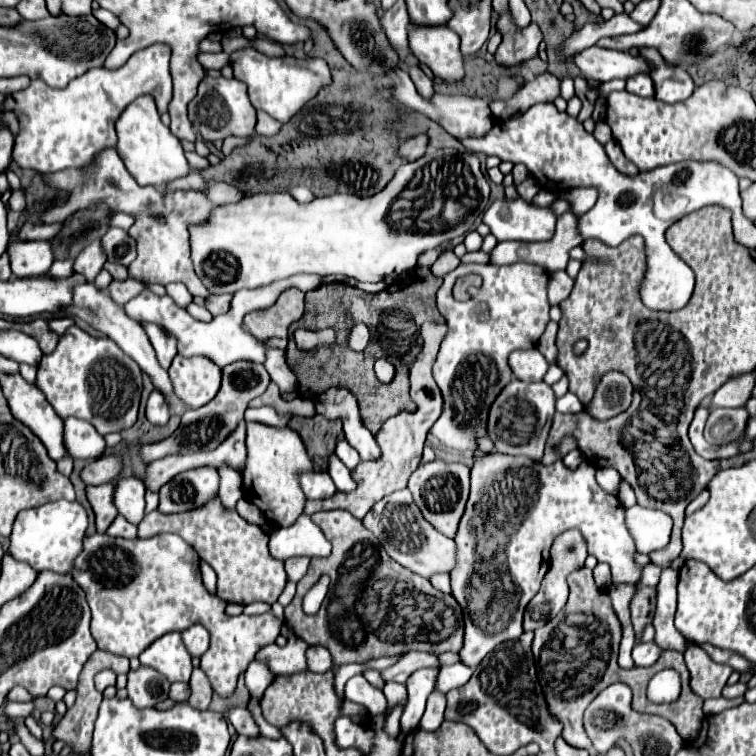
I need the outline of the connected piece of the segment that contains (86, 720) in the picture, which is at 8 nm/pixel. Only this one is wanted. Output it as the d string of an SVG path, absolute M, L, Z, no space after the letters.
M97 649L87 659L87 663L85 663L85 667L83 667L83 671L79 675L79 681L77 681L77 687L75 687L75 691L77 691L75 705L71 709L67 709L67 713L63 715L63 719L51 731L51 735L53 735L55 741L71 745L73 753L77 753L77 755L87 755L91 751L91 733L93 733L93 725L95 725L95 719L97 719L97 711L99 711L99 705L101 705L101 699L103 699L103 695L93 685L93 677L95 677L95 673L99 673L105 667L111 667L111 669L129 669L129 659L123 657L123 655L115 655L115 653L109 653L109 651Z

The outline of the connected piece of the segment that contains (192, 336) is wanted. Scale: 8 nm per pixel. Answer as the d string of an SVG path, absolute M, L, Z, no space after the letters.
M298 274L287 279L275 281L267 286L259 287L259 289L241 289L235 293L233 303L231 303L231 311L227 315L219 315L213 317L211 323L203 323L193 319L183 307L175 305L175 301L171 297L157 297L153 295L149 289L143 289L143 293L139 293L137 297L133 297L129 303L123 305L127 317L131 317L137 323L155 323L161 329L165 329L167 333L171 333L177 339L177 353L183 357L195 357L195 355L203 355L207 359L211 359L215 365L229 365L231 361L239 361L239 359L249 359L249 361L265 361L265 347L277 347L277 349L285 349L287 341L279 341L279 339L269 339L269 341L257 341L253 335L245 333L241 329L243 323L243 315L247 311L259 309L259 307L269 307L273 305L279 294L284 290L295 287L303 291L315 290L319 287L323 276L311 274Z

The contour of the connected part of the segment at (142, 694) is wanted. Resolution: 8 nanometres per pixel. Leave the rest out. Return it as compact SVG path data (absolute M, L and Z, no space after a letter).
M151 667L129 669L127 673L127 693L135 707L153 707L159 701L167 699L169 681Z

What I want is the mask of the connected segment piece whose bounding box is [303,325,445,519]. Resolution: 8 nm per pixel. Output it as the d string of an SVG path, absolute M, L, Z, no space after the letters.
M421 325L421 337L423 337L423 349L409 367L410 396L413 403L417 405L417 409L415 411L401 411L383 423L383 427L375 435L375 441L381 449L381 457L377 461L361 461L355 467L355 471L351 471L351 477L357 483L357 487L353 491L347 491L347 493L337 491L329 499L307 501L305 509L303 509L305 515L313 515L317 511L327 511L327 509L345 509L353 517L363 519L365 513L371 509L371 505L375 505L381 497L407 487L407 477L417 469L417 465L421 461L425 435L433 427L433 423L439 419L441 409L443 409L441 391L431 375L431 367L433 367L437 351L439 351L439 345L445 337L445 325Z

